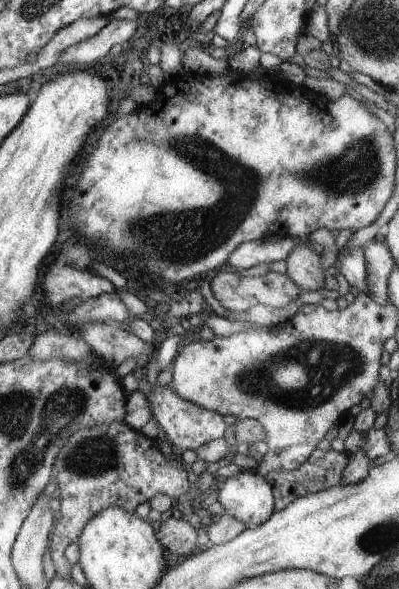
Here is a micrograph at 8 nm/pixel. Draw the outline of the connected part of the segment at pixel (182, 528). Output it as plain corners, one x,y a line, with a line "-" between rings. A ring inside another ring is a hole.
169,517
161,523
156,535
159,536
160,543
168,548
169,553
176,553
176,555
186,558
200,551
196,546
197,529
194,528
194,523

